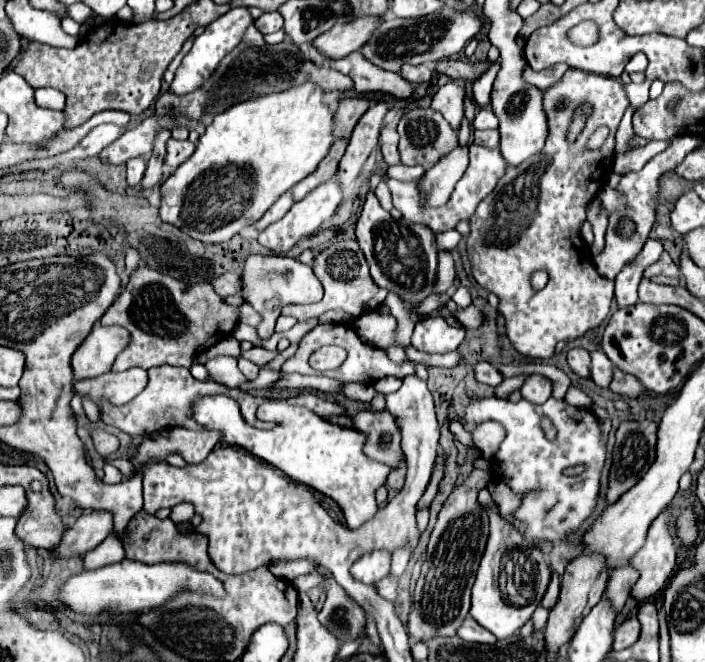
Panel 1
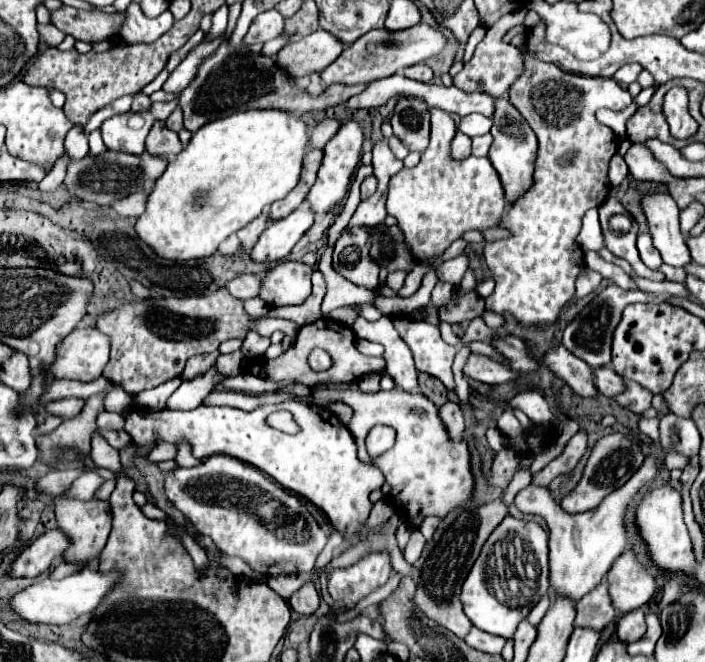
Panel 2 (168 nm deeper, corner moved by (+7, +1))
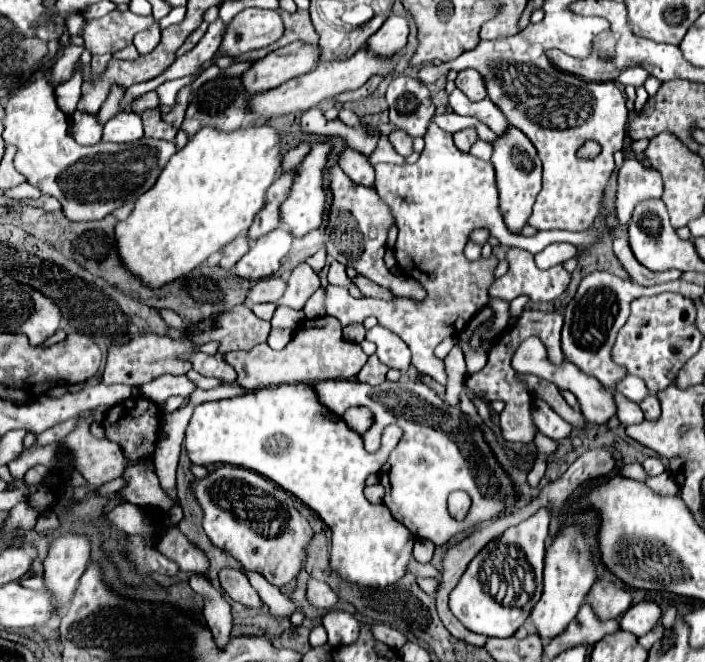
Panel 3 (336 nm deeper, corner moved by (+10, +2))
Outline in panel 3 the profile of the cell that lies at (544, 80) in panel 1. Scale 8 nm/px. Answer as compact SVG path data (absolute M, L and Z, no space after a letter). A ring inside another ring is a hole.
M468 68L468 70L458 72L456 88L460 88L474 102L488 96L486 86L484 86L484 80L482 80L482 74L478 74L478 70L474 70L474 68Z

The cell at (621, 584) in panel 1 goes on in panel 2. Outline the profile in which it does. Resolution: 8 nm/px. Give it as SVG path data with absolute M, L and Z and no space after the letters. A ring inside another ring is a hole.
M605 581L597 585L591 593L587 593L579 603L577 603L577 617L575 617L575 627L587 627L587 629L597 629L599 633L613 623L617 617Z

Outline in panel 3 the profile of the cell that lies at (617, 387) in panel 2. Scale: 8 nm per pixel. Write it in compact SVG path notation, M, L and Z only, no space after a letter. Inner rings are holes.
M624 376L622 380L620 380L620 384L616 384L616 388L614 388L616 392L620 392L622 396L626 396L628 400L632 400L632 402L640 402L646 394L648 394L648 388L646 388L646 384L644 384L644 380L640 380L638 376Z

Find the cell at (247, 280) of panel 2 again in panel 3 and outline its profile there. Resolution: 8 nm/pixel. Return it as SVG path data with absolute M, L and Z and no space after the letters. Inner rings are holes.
M268 276L258 280L250 290L246 300L250 304L260 304L260 302L276 302L286 288L286 282L280 276Z

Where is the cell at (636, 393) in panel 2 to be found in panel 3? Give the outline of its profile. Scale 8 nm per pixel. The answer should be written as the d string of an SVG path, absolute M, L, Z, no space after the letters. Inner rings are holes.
M648 394L646 400L642 400L640 408L642 408L646 420L656 420L656 418L660 416L660 402L658 402L658 398L652 396L652 394Z

